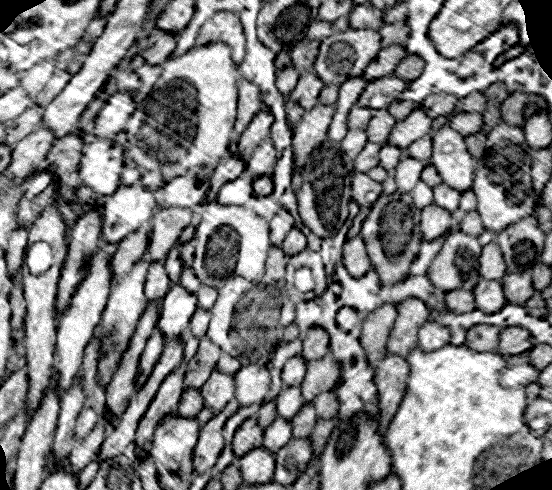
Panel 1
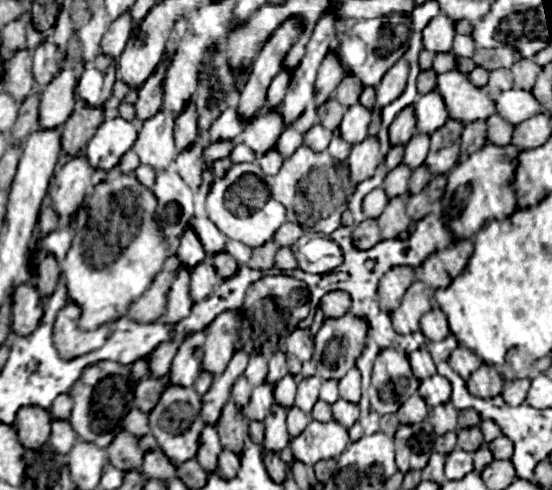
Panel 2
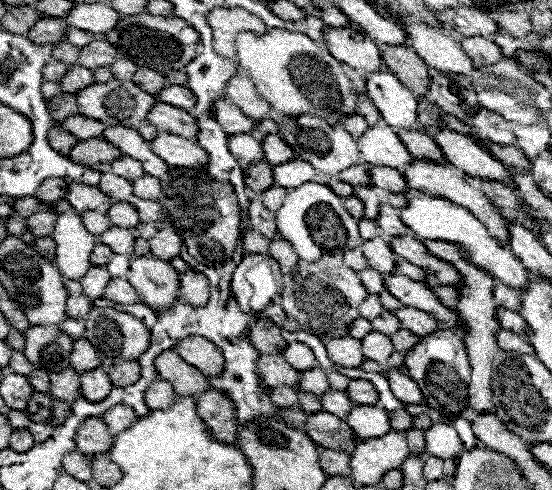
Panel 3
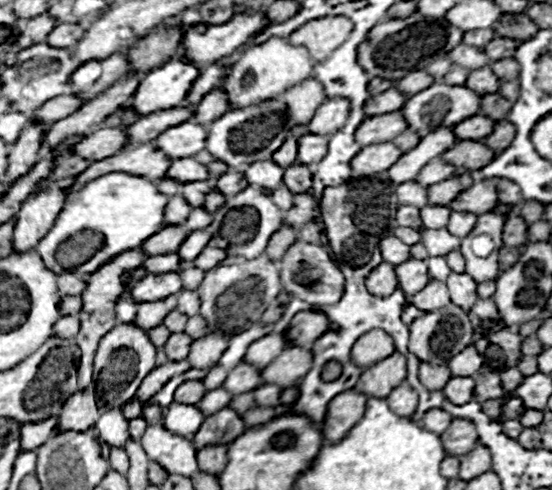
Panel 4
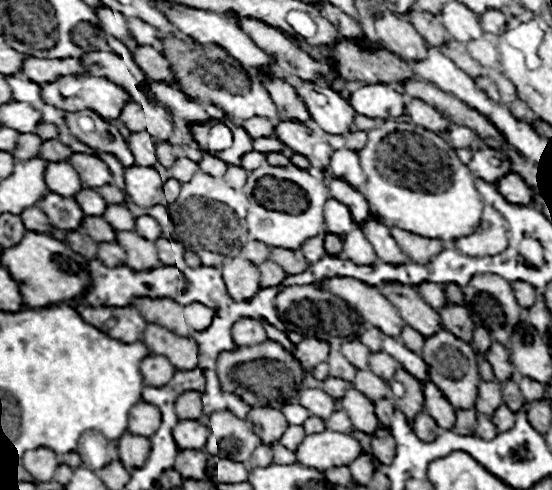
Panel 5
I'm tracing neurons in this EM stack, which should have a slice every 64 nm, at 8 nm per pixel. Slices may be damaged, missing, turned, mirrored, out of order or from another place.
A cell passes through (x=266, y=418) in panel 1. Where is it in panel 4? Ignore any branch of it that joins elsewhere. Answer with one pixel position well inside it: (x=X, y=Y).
(x=214, y=379)

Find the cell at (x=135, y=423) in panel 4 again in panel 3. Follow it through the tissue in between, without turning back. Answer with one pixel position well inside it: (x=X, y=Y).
(x=416, y=438)

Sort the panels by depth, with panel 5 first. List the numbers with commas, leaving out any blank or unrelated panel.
5, 1, 2, 3, 4

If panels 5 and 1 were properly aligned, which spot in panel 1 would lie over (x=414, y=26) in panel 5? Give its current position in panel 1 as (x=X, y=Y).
(x=14, y=148)

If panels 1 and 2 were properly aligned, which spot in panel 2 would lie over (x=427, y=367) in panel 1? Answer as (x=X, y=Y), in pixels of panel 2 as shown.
(x=456, y=299)

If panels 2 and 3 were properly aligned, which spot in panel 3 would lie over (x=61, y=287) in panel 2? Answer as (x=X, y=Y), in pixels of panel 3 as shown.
(x=285, y=25)

